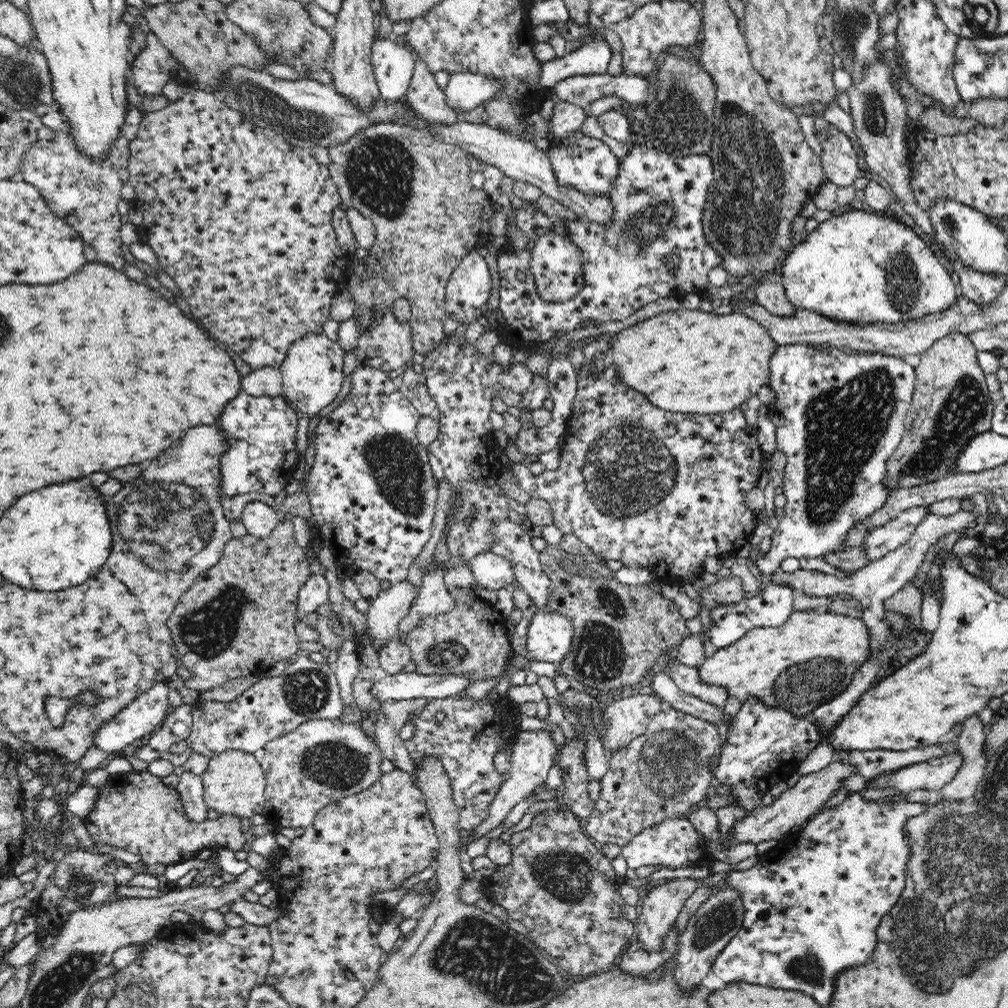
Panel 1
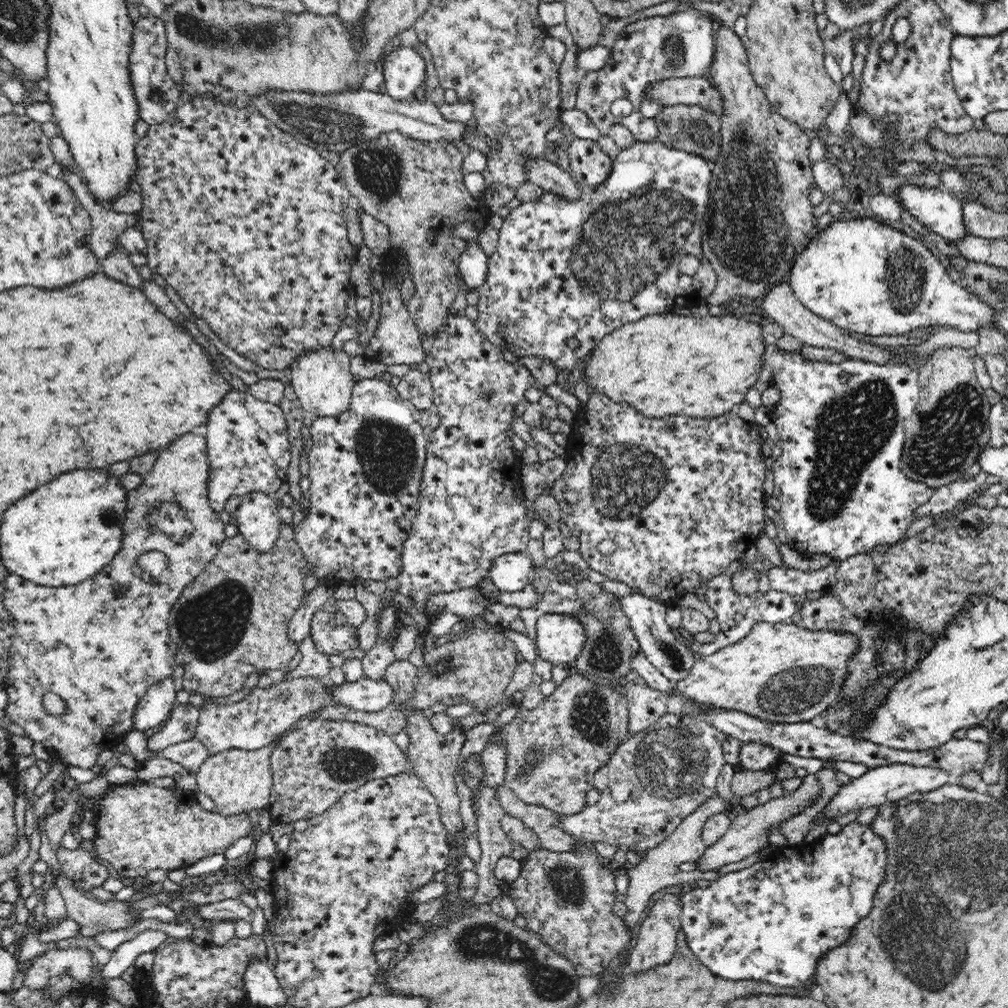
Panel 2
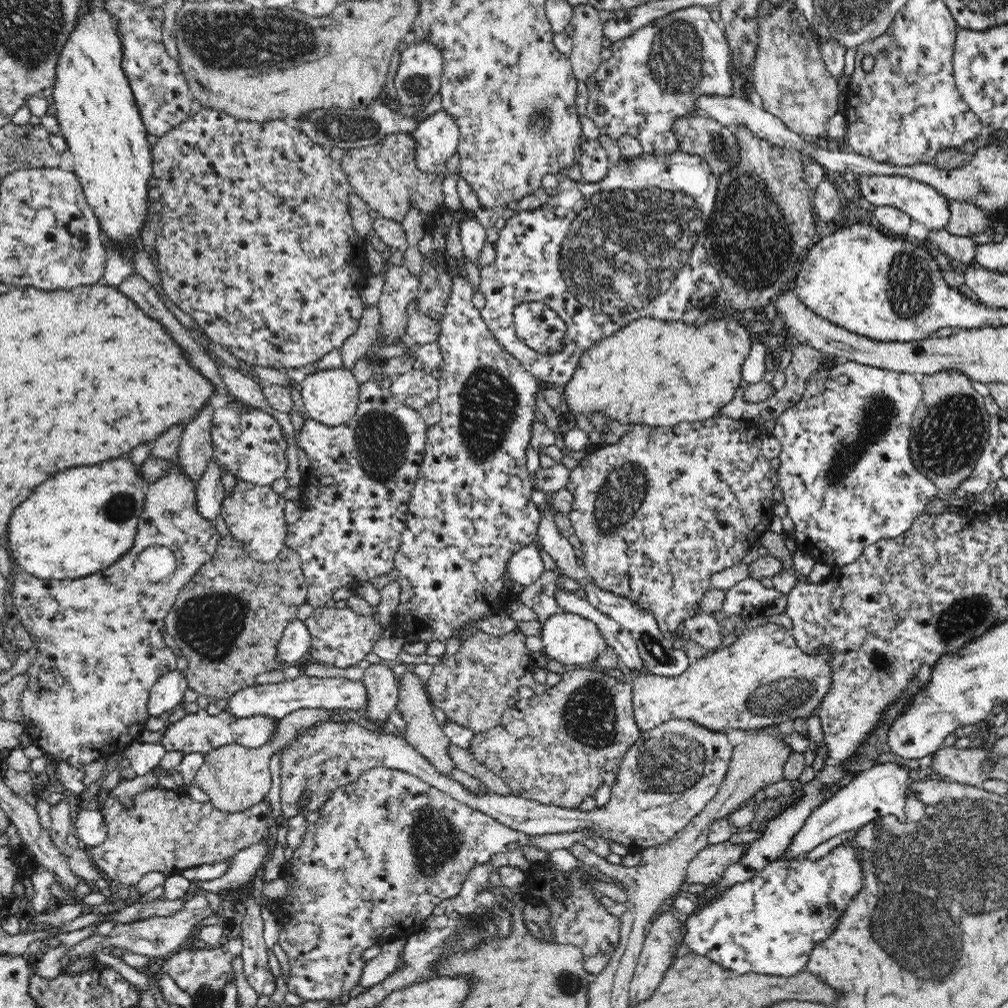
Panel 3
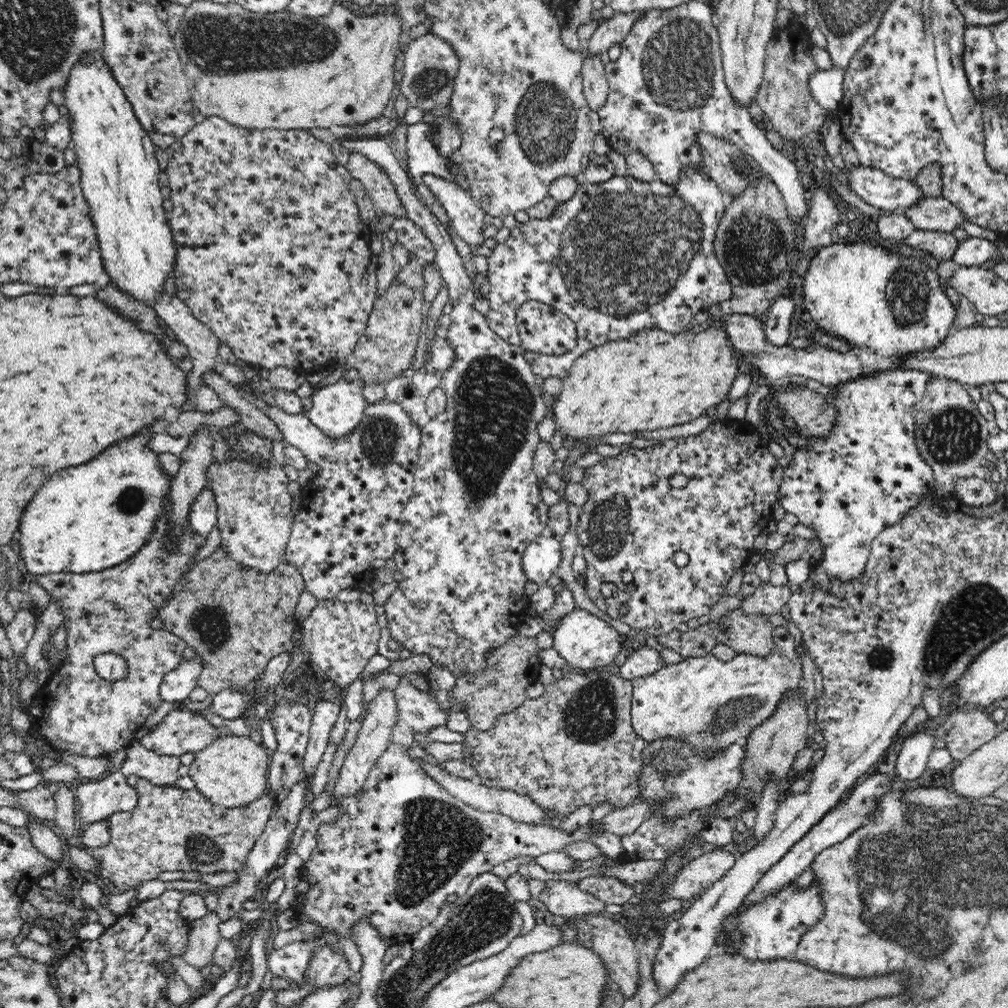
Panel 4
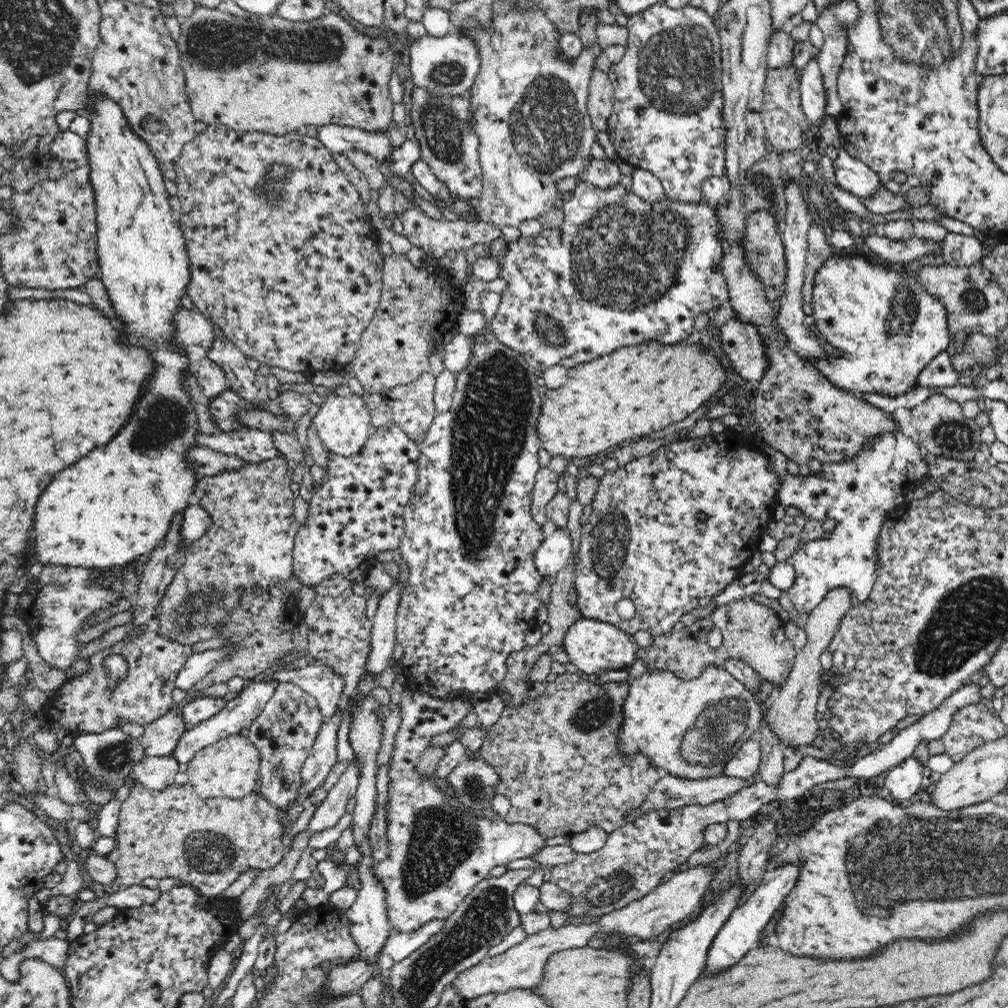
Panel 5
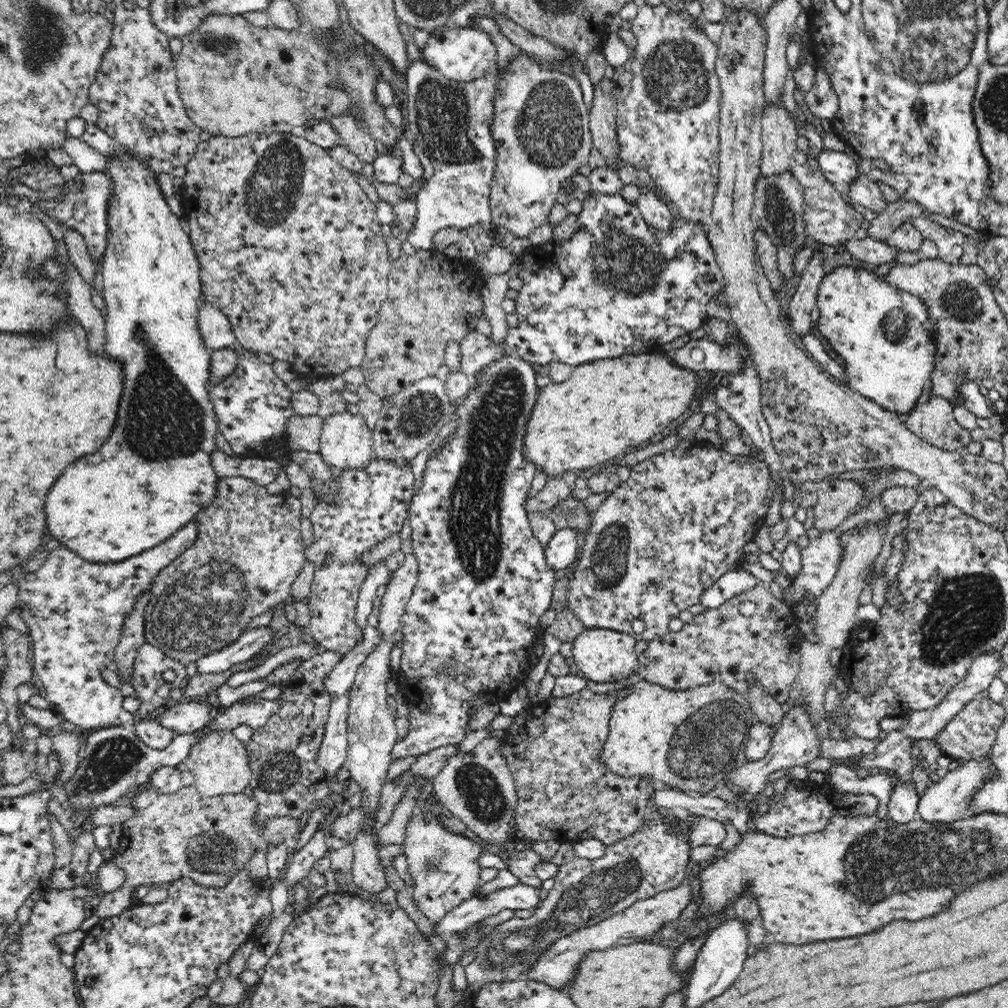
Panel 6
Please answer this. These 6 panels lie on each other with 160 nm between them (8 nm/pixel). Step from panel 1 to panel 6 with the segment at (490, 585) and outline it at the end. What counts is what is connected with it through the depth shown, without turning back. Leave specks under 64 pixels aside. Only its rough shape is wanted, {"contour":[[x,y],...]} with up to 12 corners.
{"contour":[[574,529],[557,530],[545,546],[550,569],[568,568],[578,550]]}

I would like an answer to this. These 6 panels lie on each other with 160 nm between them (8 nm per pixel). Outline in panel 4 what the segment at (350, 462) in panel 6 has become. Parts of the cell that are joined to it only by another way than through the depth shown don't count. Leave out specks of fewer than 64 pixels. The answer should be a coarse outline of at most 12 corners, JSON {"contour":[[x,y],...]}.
{"contour":[[362,381],[314,391],[307,417],[330,439],[357,430]]}

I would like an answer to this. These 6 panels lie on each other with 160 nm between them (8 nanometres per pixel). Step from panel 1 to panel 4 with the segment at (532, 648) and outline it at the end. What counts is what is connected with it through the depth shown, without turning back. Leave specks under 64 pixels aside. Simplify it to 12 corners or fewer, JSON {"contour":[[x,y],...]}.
{"contour":[[579,608],[561,618],[553,648],[568,669],[607,669],[625,641]]}

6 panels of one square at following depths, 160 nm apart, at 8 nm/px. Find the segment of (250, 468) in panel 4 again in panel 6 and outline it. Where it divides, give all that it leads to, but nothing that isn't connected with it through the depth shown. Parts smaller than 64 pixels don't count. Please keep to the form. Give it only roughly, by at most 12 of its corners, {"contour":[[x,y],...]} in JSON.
{"contour":[[217,482],[150,584],[145,643],[194,660],[291,599],[300,498]]}

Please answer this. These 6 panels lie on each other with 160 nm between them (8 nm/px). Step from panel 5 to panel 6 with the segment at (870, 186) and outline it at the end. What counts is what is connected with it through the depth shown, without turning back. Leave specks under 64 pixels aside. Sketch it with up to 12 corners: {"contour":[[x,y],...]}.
{"contour":[[823,150],[819,169],[847,196],[858,166],[845,152]]}

